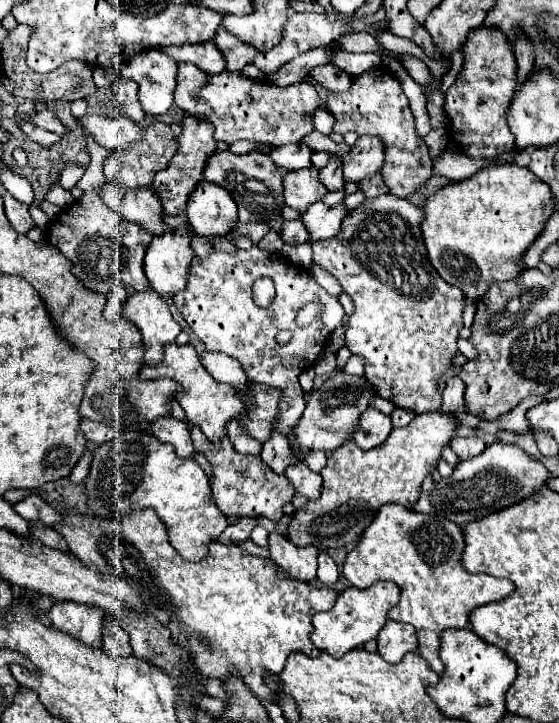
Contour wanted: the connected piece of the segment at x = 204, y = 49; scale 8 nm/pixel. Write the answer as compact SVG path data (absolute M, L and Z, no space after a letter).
M213 42L205 44L185 44L185 46L173 46L173 48L161 48L163 52L169 52L177 62L191 62L203 72L209 74L219 74L225 70L227 62L223 54L217 50Z

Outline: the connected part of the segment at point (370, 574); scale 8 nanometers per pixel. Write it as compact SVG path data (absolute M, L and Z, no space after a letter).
M386 504L376 512L371 528L373 528L373 532L369 534L369 528L367 528L361 536L361 542L347 554L345 564L343 564L343 574L357 588L365 588L365 586L379 582L379 580L391 580L391 582L399 584L401 602L393 608L393 612L389 612L389 618L415 626L417 638L419 638L419 654L431 664L431 668L437 674L443 674L445 666L439 660L441 632L447 628L467 628L469 614L475 608L503 600L505 596L509 596L515 590L515 584L511 580L467 572L461 566L461 552L465 548L463 528L453 524L451 520L447 520L443 516L419 514L419 512L413 512L411 508L405 508L401 504Z

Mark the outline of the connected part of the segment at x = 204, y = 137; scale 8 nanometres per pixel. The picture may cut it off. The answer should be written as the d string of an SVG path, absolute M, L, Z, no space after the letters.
M185 114L179 126L181 126L181 136L177 138L179 146L177 146L175 158L169 162L169 168L157 172L155 184L153 184L153 190L159 196L159 200L161 200L167 214L185 214L189 194L203 180L205 164L207 164L209 156L217 150L217 142L213 140L213 124L209 124L207 120Z

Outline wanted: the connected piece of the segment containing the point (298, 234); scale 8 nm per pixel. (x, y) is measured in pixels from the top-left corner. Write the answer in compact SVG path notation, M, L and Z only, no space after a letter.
M301 220L285 222L281 236L283 236L285 244L305 244L305 242L311 242L309 232L307 232L305 224L301 224Z

